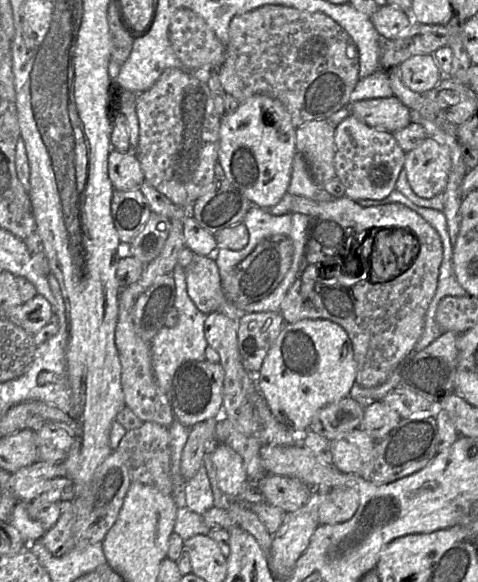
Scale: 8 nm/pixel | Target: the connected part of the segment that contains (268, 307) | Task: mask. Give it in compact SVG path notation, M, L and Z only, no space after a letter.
M301 248L301 253L295 253L293 265L289 269L278 285L278 287L267 297L261 299L260 301L250 303L239 309L239 314L242 313L252 313L252 312L278 312L280 313L280 307L283 299L285 298L289 288L294 283L299 269L301 267L301 259L303 255L304 248Z

